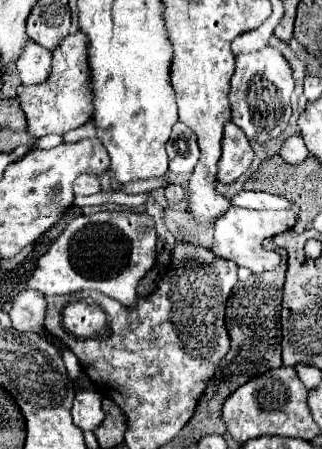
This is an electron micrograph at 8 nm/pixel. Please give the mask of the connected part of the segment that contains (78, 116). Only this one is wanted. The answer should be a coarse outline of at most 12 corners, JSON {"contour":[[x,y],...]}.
{"contour":[[88,38],[54,50],[48,80],[18,86],[30,134],[66,134],[92,118]]}

